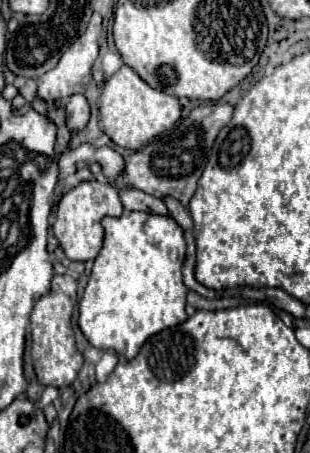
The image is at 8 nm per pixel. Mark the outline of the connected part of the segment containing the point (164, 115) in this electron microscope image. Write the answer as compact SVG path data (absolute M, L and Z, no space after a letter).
M122 66L116 74L112 74L100 94L102 128L110 136L110 140L122 148L140 150L154 136L170 130L180 120L180 114L182 106L176 96L154 90L128 66Z

